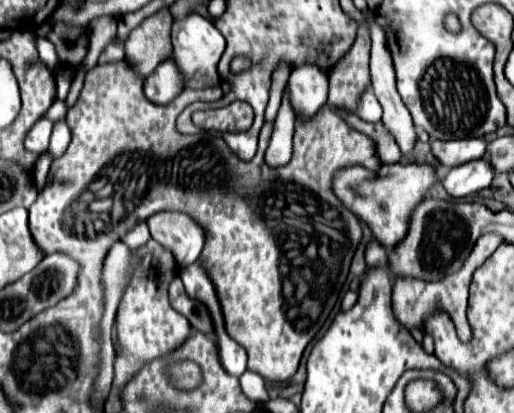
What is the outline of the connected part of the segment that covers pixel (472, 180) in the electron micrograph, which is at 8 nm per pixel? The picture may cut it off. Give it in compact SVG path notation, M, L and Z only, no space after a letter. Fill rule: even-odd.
M475 159L457 167L451 167L443 177L441 185L451 197L467 197L481 189L487 189L493 181L493 169L487 159Z

